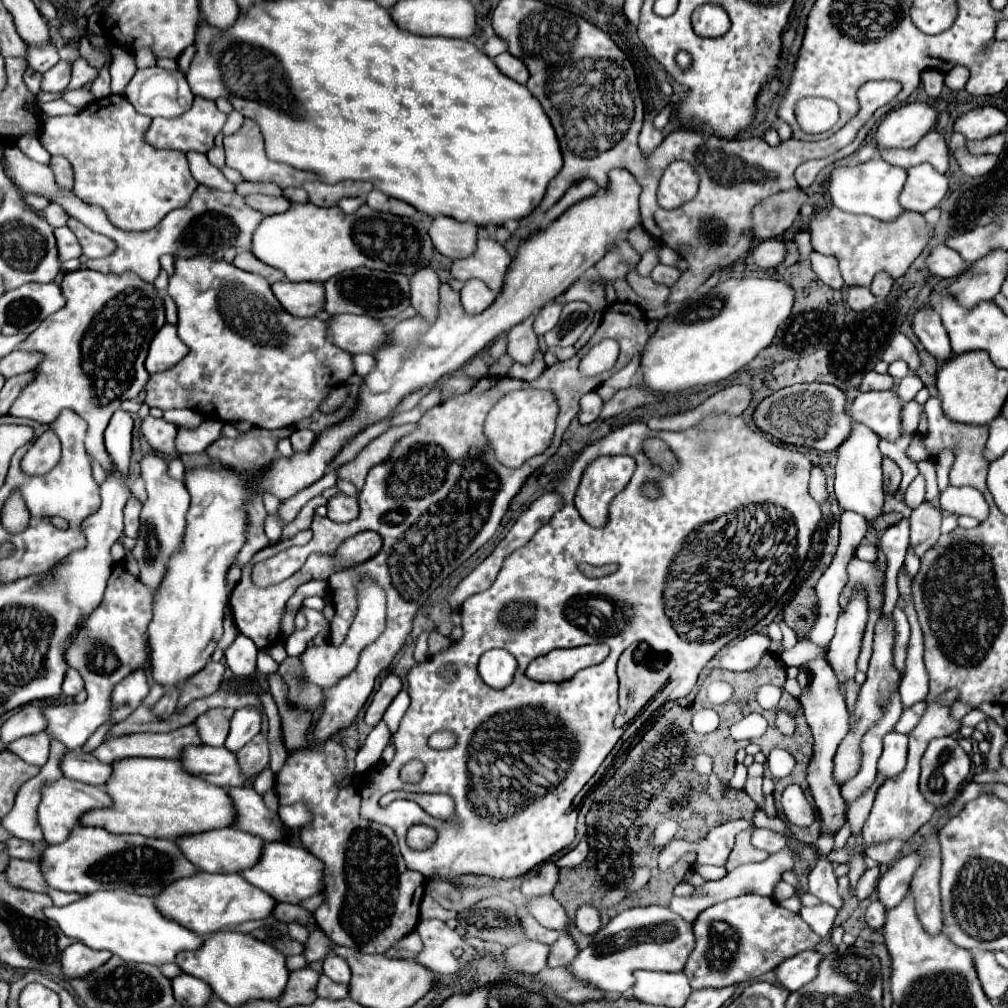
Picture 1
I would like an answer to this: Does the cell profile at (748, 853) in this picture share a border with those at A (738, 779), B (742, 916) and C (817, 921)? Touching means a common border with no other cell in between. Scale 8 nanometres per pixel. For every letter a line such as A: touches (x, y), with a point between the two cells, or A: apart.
A: apart
B: apart
C: apart

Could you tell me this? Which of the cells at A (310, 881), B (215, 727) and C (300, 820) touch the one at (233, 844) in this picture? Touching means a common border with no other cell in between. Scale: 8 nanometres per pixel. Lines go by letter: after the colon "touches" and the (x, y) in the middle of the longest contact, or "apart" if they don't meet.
A: touches (257, 862)
B: apart
C: apart

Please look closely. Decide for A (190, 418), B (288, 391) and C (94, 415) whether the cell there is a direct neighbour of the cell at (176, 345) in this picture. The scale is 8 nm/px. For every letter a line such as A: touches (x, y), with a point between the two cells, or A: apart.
A: apart
B: touches (180, 359)
C: touches (149, 346)

